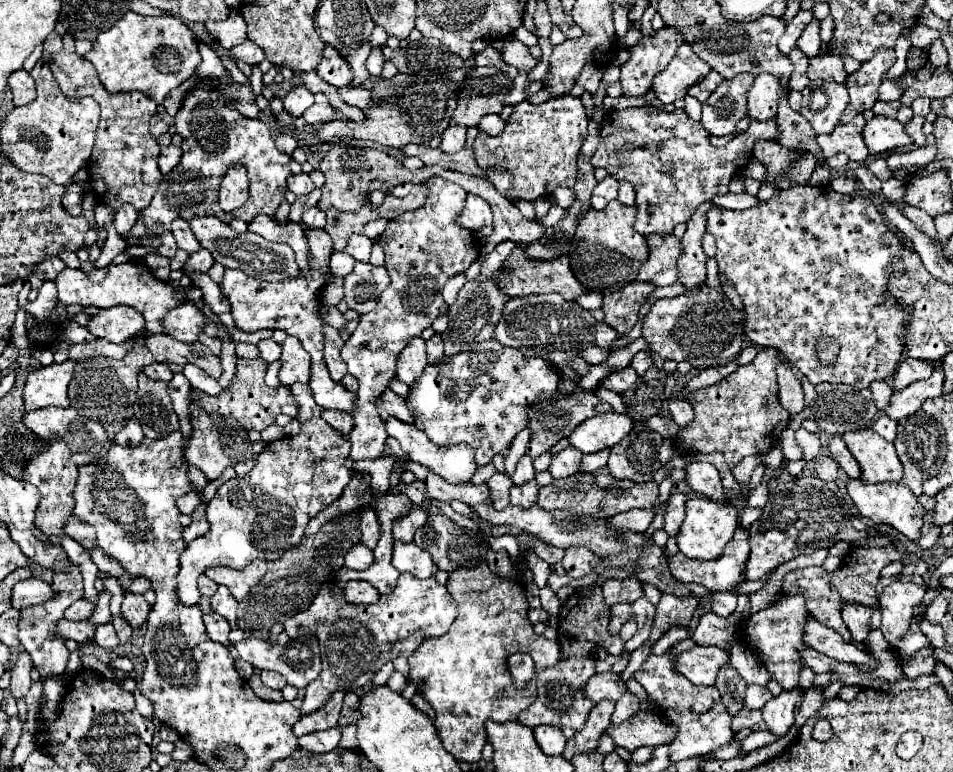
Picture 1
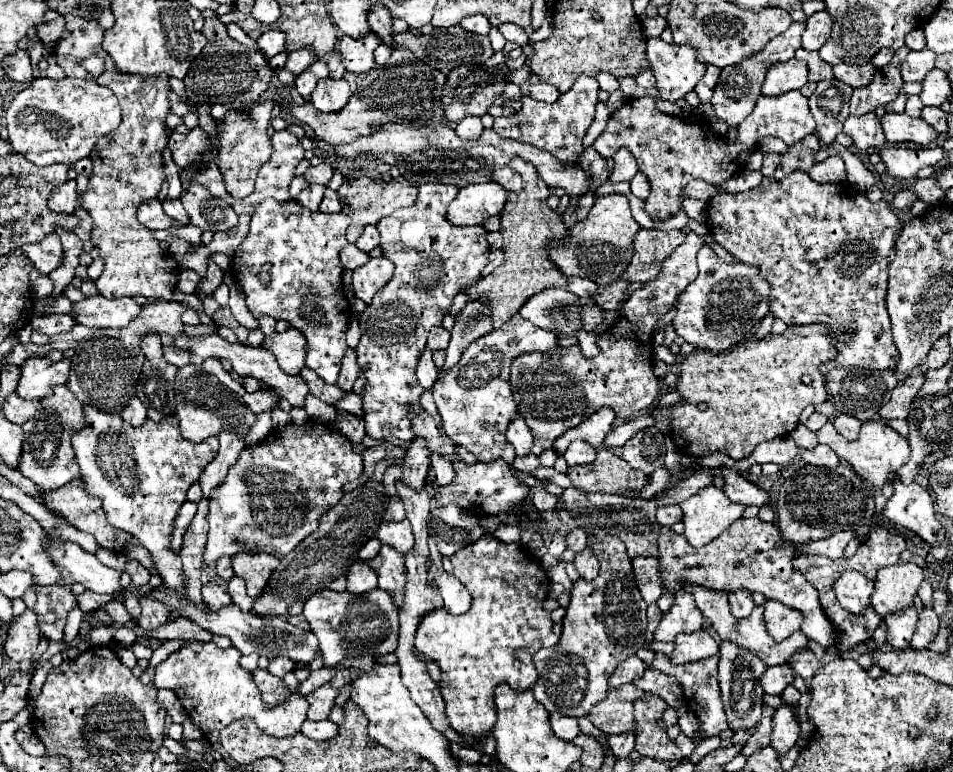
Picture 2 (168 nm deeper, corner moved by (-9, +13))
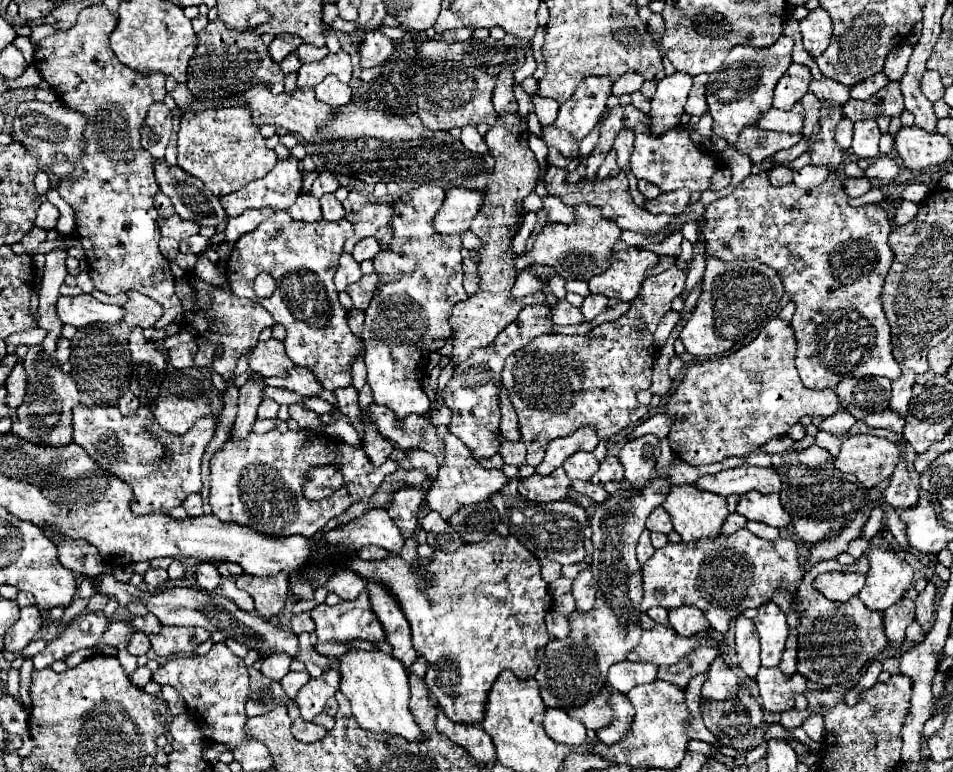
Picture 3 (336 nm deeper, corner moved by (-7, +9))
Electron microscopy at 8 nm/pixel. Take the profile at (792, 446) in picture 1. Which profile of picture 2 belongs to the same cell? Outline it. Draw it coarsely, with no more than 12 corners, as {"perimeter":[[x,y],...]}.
{"perimeter":[[830,421],[816,434],[872,483],[876,513],[888,475],[910,459],[908,439],[884,421],[845,442]]}

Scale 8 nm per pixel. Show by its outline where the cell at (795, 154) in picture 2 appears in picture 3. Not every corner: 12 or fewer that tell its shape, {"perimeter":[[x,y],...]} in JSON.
{"perimeter":[[770,169],[768,177],[774,187],[792,183],[792,169]]}

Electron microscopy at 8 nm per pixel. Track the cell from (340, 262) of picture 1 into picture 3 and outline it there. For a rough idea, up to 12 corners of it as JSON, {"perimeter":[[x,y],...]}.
{"perimeter":[[342,253],[340,267],[334,277],[336,289],[344,291],[356,283],[360,263],[350,253]]}

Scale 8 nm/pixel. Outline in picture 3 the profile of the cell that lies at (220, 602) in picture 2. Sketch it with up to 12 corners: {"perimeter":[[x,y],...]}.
{"perimeter":[[198,563],[196,581],[210,593],[220,585],[216,565]]}

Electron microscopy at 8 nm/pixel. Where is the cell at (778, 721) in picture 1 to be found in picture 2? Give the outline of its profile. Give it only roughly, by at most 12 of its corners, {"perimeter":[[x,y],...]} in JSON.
{"perimeter":[[794,707],[774,711],[772,747],[778,755],[796,745],[800,723]]}

